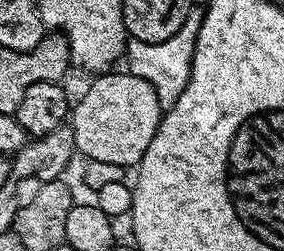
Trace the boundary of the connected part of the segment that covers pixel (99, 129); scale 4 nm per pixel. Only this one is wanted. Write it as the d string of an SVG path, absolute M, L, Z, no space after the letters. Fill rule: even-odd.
M102 72L95 77L98 79L83 92L82 99L73 103L68 125L74 133L74 149L83 154L83 159L134 168L144 152L148 152L164 108L156 100L156 88L148 80L140 80L140 76L128 72L114 73Z

